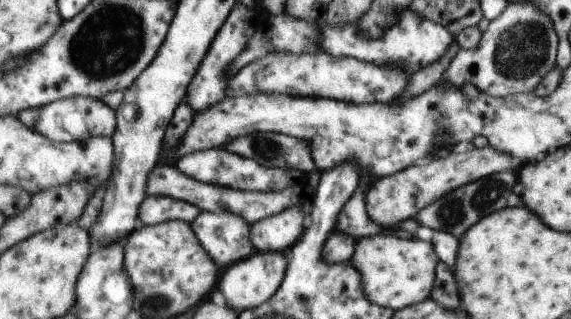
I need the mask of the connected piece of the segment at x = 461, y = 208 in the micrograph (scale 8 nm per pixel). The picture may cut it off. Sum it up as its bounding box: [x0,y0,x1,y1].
[413,170,518,242]

